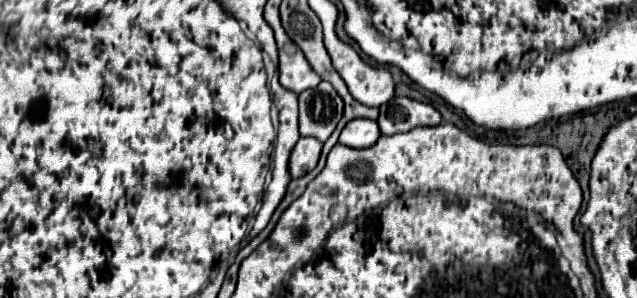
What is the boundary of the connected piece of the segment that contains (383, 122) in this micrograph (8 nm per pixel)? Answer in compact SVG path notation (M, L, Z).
M408 97L390 99L380 107L380 117L378 117L382 135L404 133L414 127L436 127L440 123L442 115L432 105Z

